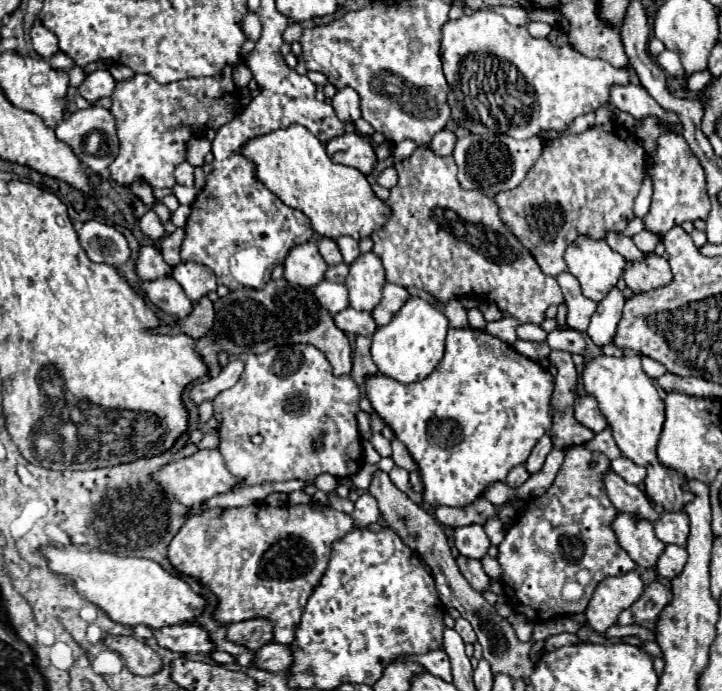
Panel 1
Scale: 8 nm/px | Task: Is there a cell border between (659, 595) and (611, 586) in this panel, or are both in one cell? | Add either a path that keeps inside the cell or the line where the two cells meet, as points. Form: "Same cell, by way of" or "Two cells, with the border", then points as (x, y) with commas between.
Two cells, with the border (617, 624), (618, 615), (624, 609), (631, 607), (640, 598), (640, 595), (644, 593), (645, 586)

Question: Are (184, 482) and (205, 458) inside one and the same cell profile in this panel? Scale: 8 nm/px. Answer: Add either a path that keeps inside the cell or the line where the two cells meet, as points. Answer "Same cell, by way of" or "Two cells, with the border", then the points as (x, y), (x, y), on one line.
Same cell, by way of (200, 473)

